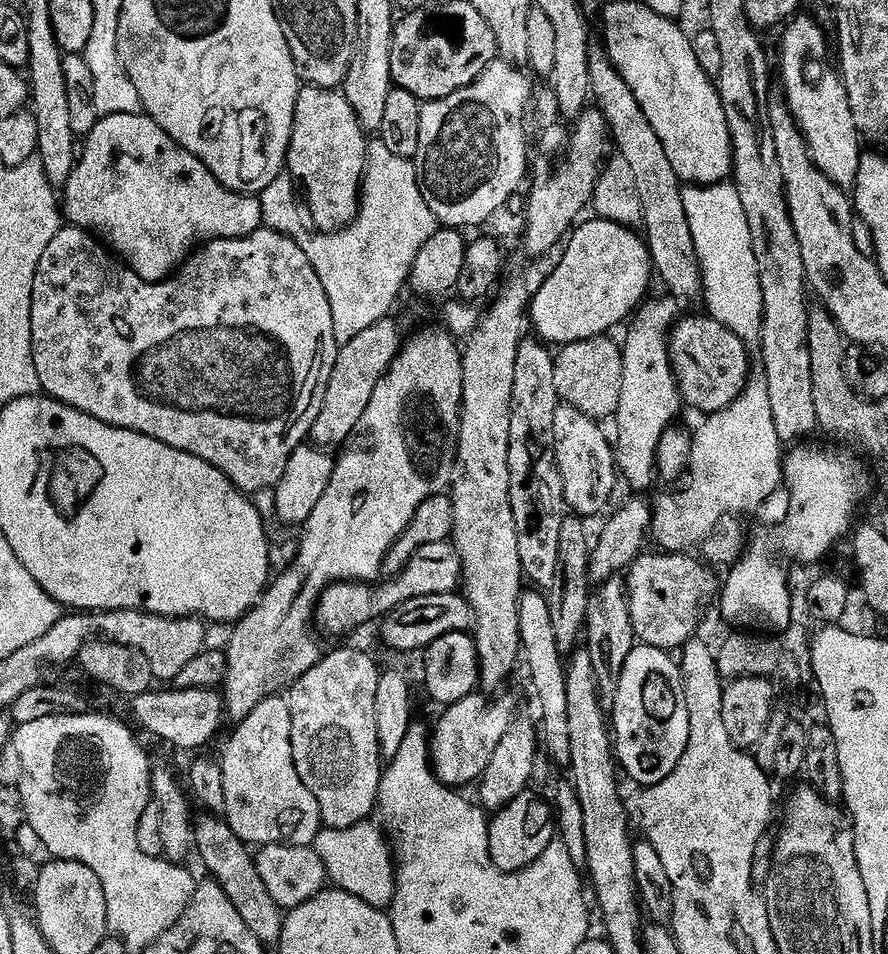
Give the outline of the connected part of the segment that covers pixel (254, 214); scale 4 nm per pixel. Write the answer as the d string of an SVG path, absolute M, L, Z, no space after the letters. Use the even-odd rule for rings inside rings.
M114 114L113 116L103 117L96 125L94 130L83 141L82 151L79 153L74 170L70 174L68 184L62 190L62 212L66 217L67 223L73 228L82 228L85 232L92 233L99 238L123 263L131 268L138 278L142 278L147 284L158 284L161 280L167 280L179 269L180 265L205 244L211 244L214 240L233 240L234 238L246 238L254 234L262 227L262 206L255 195L242 192L232 192L190 150L186 150L162 126L158 126L152 121L152 117L147 114Z

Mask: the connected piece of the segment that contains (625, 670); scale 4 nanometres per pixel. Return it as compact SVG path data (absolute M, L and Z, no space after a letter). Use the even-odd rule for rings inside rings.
M637 643L635 650L630 654L630 658L626 658L626 666L622 666L622 682L618 682L618 694L614 706L610 709L610 724L614 729L614 751L621 769L628 771L628 776L636 784L644 784L643 786L651 786L662 782L666 778L670 778L670 774L674 770L674 766L678 766L678 762L682 762L682 754L686 754L686 746L690 738L690 710L686 710L686 694L684 693L684 680L680 676L680 666L675 659L672 660L667 651L662 648L651 648L648 644Z

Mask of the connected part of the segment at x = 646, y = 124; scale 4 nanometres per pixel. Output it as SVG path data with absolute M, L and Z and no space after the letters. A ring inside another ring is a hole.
M600 46L589 47L591 99L595 107L606 118L615 151L630 165L634 173L634 186L638 186L638 198L642 202L642 232L646 237L648 252L652 255L655 275L665 284L671 295L687 302L701 295L704 279L698 262L698 250L694 250L694 234L690 234L690 218L686 218L684 188L670 166L670 158L662 147L654 126L642 114L638 98L626 86L626 82L612 65L607 51Z

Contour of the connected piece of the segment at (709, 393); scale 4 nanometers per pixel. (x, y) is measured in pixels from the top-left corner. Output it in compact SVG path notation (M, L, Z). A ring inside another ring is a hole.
M707 314L686 316L677 319L668 336L668 353L676 375L676 385L680 387L680 399L696 412L721 412L730 406L730 402L737 400L748 386L749 345L744 344L738 334L722 326L722 322L713 320Z

